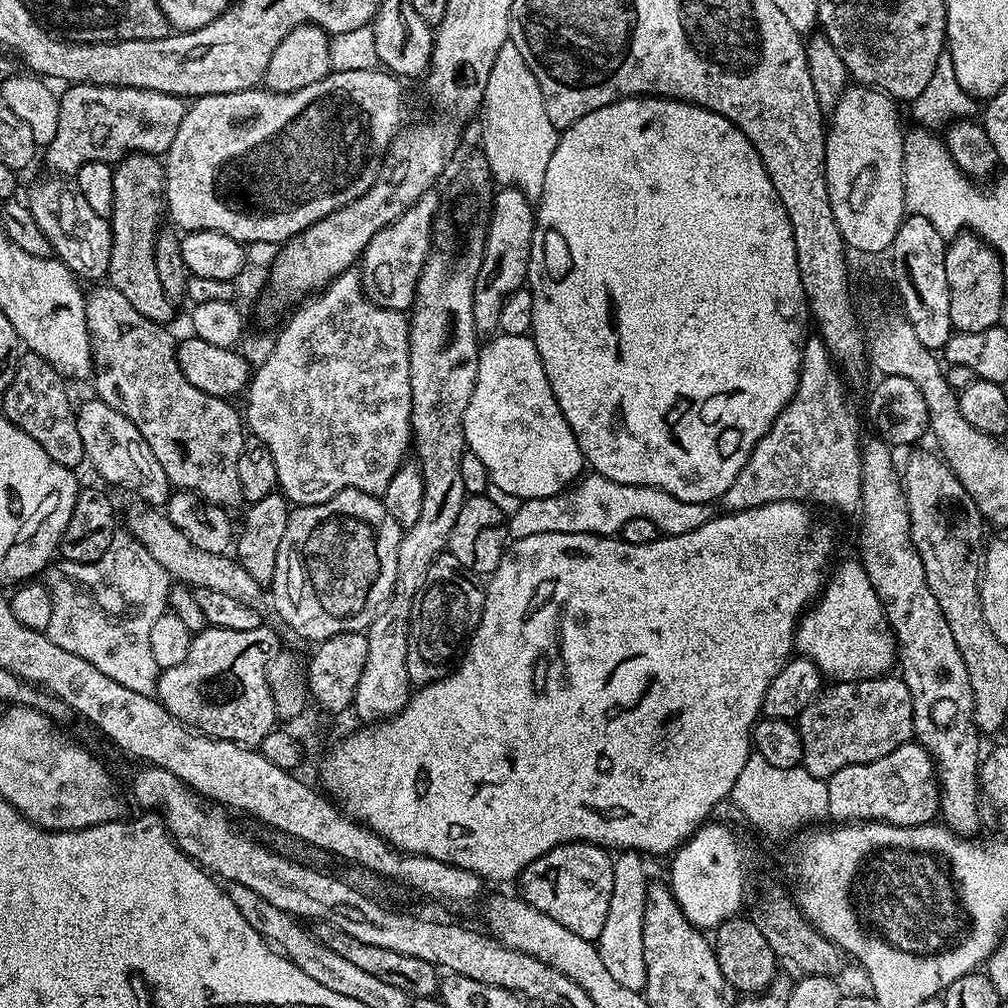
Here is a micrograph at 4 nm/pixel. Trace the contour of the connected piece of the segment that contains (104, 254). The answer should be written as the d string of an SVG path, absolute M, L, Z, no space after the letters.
M52 180L40 183L30 194L28 205L34 220L50 239L53 255L82 280L101 281L108 273L113 246L111 223L95 213L73 181Z

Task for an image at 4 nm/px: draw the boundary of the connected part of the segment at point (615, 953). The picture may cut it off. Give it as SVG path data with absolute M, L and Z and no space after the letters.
M624 850L613 859L614 890L610 894L610 910L606 910L606 923L602 925L602 934L598 947L602 954L602 963L610 975L628 989L644 991L646 982L646 958L642 946L642 918L646 906L646 894L650 877L644 865L645 857L641 853Z

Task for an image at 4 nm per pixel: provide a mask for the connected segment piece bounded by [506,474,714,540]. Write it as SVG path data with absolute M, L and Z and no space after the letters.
M588 474L563 495L522 500L518 510L507 517L506 532L512 540L530 538L530 534L555 532L593 532L595 536L615 537L622 525L630 522L630 518L646 518L646 522L654 524L657 533L677 536L698 530L698 526L712 519L713 515L712 504L682 502L661 488L645 484L619 484L605 476Z

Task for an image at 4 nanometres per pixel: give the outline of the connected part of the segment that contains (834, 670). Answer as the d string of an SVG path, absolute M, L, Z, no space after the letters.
M859 559L844 560L831 571L815 608L816 612L808 610L801 617L793 645L797 653L813 661L825 677L843 681L872 679L891 669L889 666L891 662L893 665L898 652L896 636Z

